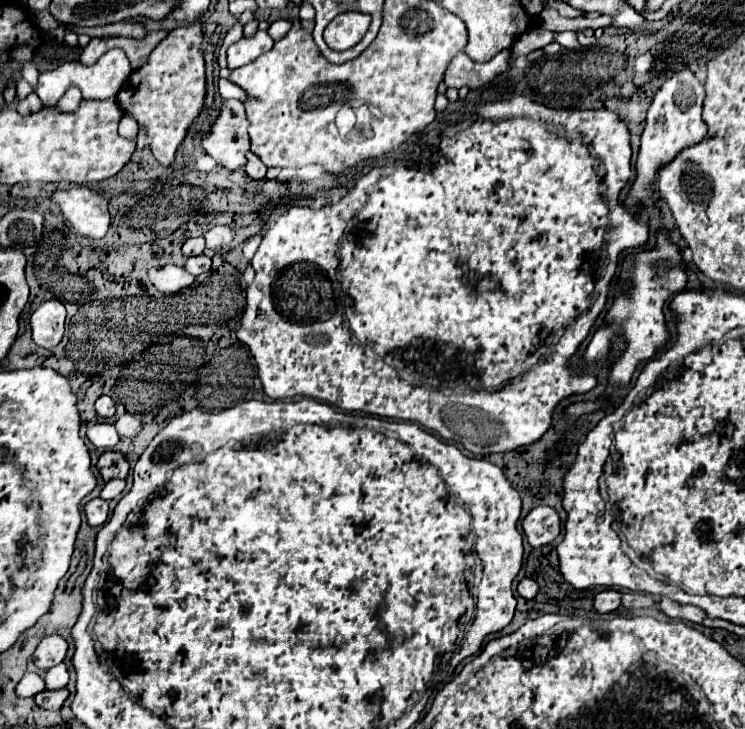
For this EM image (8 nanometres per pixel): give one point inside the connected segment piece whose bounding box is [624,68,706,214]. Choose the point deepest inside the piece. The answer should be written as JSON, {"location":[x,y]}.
{"location":[674,121]}

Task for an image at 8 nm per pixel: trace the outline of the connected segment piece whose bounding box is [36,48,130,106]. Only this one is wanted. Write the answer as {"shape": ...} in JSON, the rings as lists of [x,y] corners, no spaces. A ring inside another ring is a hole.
{"shape":[[[116,48],[116,50],[108,50],[92,66],[86,66],[80,62],[66,62],[54,70],[42,72],[38,78],[36,94],[44,106],[54,106],[62,98],[62,94],[68,90],[68,86],[72,84],[72,86],[78,86],[82,90],[84,98],[112,98],[124,86],[128,76],[130,76],[130,62],[128,62],[124,50]]]}

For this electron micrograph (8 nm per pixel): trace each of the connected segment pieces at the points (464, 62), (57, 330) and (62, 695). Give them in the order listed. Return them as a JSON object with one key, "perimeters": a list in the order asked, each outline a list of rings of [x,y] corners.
{"perimeters":[[[[510,50],[500,52],[490,62],[474,62],[464,52],[456,54],[444,74],[444,82],[448,88],[462,88],[468,86],[470,90],[476,90],[484,84],[488,84],[494,76],[506,72],[510,68]]],[[[48,300],[40,304],[30,316],[32,340],[40,348],[54,348],[64,334],[66,308],[62,300]]],[[[60,688],[60,690],[44,690],[40,694],[34,696],[36,704],[44,710],[60,710],[60,706],[64,704],[64,700],[68,698],[68,688]]]]}

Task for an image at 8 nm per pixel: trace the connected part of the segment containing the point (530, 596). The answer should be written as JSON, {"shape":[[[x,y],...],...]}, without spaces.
{"shape":[[[524,578],[520,584],[518,584],[518,594],[526,600],[534,600],[536,594],[538,594],[538,584],[530,578]]]}

